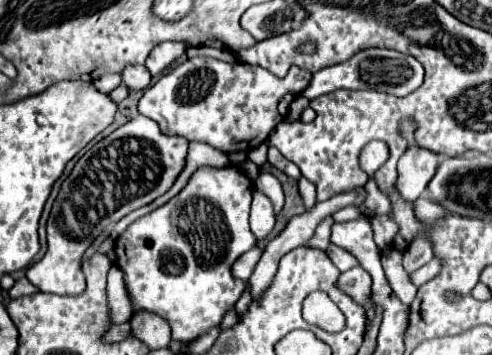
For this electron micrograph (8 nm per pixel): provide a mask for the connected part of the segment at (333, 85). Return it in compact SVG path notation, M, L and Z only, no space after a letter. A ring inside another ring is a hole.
M365 49L365 51L359 51L357 55L353 55L345 63L325 67L325 69L313 73L311 85L307 85L307 89L301 93L301 97L293 99L287 119L289 121L300 119L301 111L309 105L309 99L315 99L325 93L333 93L337 89L373 89L373 91L383 91L383 93L403 97L403 95L413 93L421 83L423 83L423 67L415 57L403 55L393 49Z

